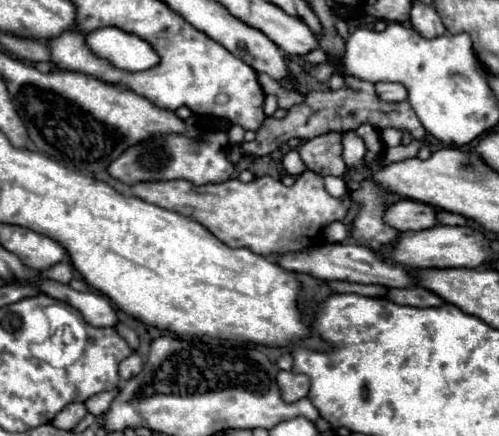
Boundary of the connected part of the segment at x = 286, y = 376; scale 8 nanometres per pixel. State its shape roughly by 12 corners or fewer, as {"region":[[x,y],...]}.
{"region":[[279,371],[277,385],[287,403],[309,393],[311,379],[303,373]]}

